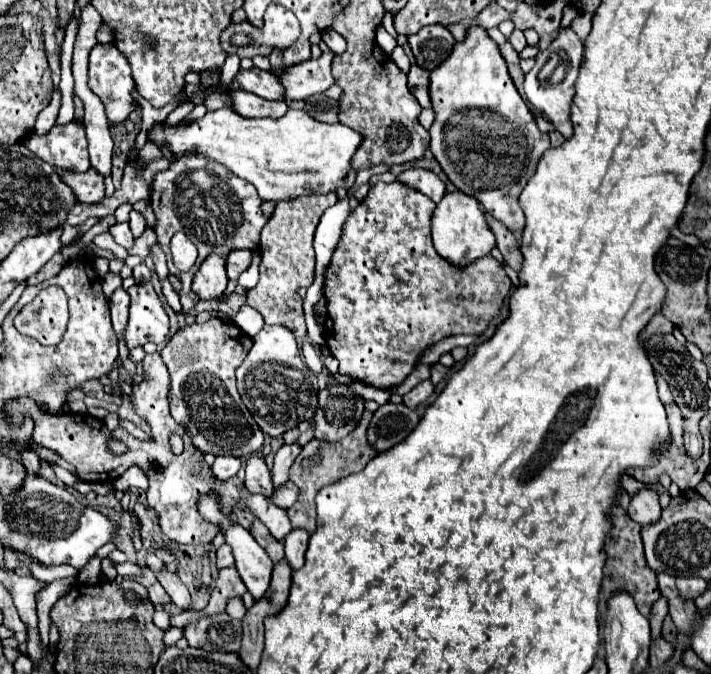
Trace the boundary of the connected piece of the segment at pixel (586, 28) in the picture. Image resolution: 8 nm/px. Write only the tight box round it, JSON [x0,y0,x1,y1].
[570,12,592,44]

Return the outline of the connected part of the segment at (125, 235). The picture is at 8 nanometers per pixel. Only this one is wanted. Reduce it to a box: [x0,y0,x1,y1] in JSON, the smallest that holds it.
[109,223,134,249]

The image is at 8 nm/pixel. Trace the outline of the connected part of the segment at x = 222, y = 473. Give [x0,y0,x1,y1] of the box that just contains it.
[213,455,241,479]

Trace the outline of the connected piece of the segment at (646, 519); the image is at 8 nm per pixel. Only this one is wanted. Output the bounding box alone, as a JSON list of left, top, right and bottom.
[627,487,661,525]

